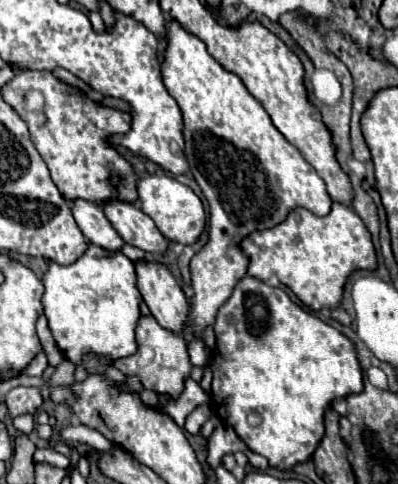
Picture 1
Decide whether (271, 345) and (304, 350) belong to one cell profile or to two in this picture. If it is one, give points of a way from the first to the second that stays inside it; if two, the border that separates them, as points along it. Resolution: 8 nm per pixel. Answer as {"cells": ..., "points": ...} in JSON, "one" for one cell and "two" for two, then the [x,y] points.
{"cells":"one","points":[[285,354]]}

